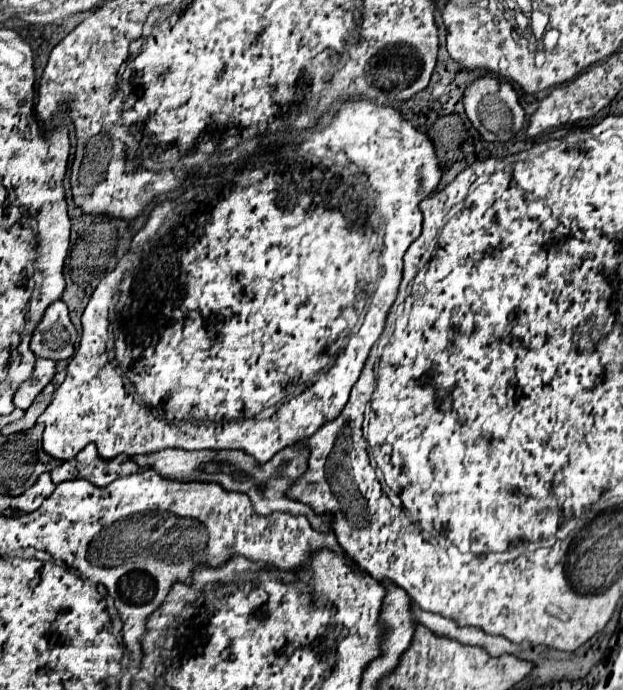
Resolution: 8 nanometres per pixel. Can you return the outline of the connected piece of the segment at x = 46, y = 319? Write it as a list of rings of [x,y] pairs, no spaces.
[[[55,301],[45,309],[41,323],[33,331],[29,347],[37,357],[61,361],[73,355],[77,337],[79,335],[69,319],[67,305],[63,301]]]

